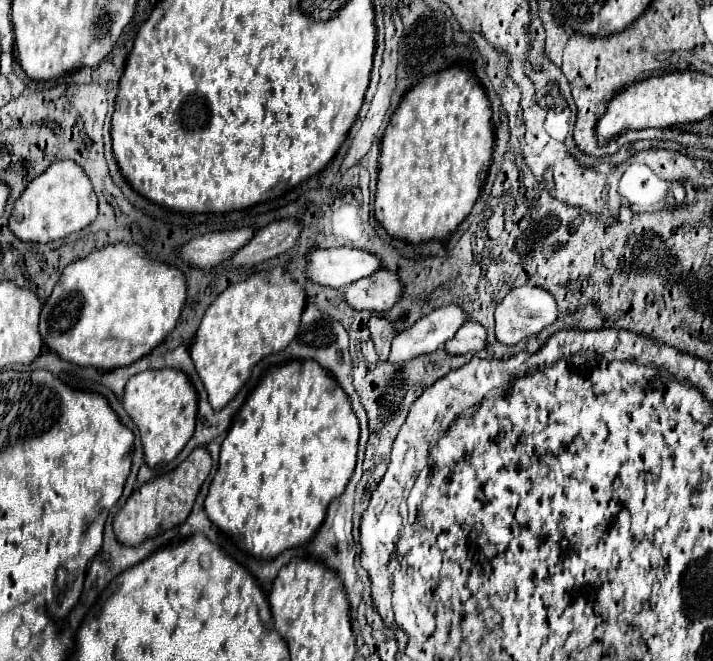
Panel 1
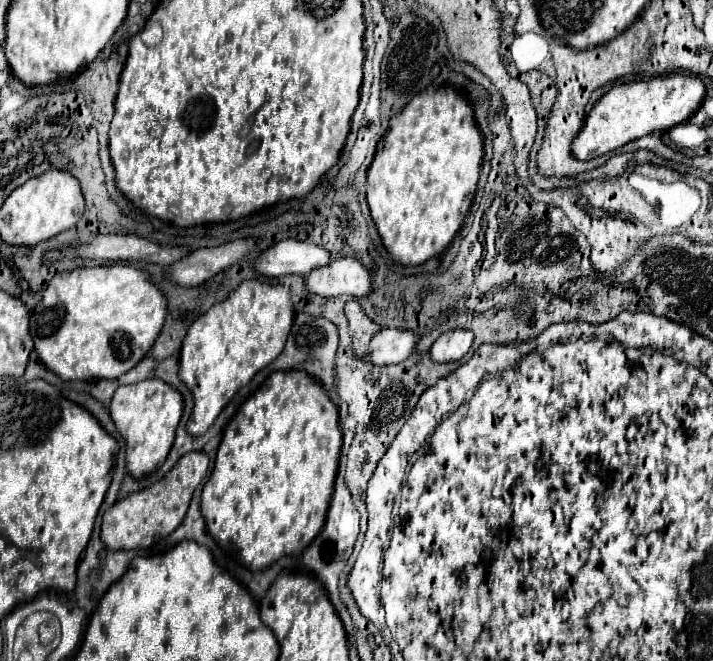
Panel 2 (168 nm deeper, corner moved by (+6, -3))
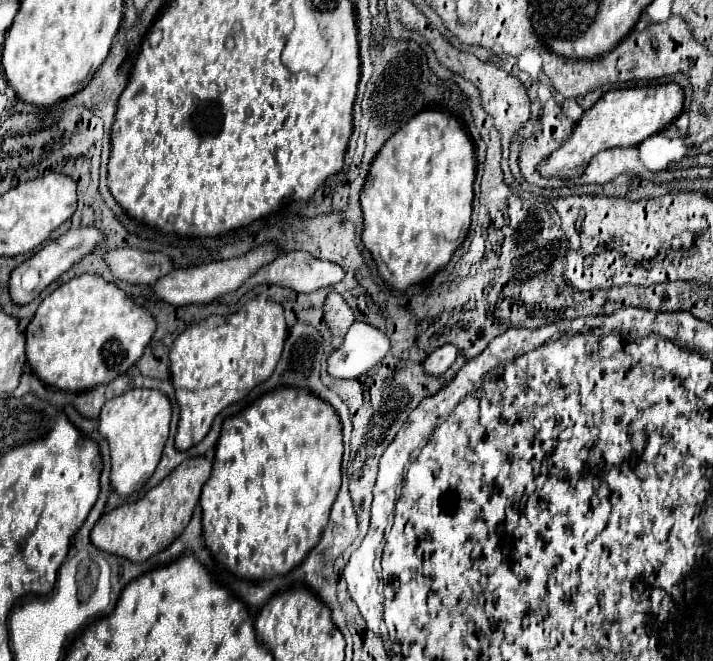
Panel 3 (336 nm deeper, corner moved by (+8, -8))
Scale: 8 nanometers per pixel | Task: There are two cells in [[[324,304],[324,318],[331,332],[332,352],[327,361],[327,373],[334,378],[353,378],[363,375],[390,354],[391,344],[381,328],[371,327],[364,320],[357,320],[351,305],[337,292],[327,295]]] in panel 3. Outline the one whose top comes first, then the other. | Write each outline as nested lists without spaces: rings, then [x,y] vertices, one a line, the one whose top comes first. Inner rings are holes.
[[[331,292],[327,296],[323,311],[331,332],[331,346],[334,348],[341,346],[344,342],[348,328],[356,322],[357,317],[351,305],[343,299],[342,295]]]
[[[358,319],[348,328],[341,346],[332,349],[327,373],[334,378],[355,379],[376,366],[390,351],[386,333]]]

